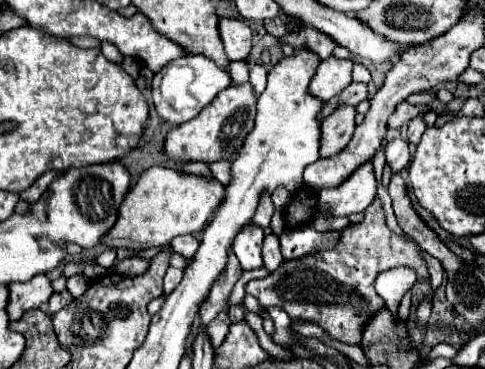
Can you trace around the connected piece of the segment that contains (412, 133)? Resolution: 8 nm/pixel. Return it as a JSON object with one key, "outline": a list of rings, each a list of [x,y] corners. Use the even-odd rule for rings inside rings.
{"outline":[[[421,112],[419,116],[415,116],[411,122],[409,122],[409,132],[407,132],[407,140],[411,142],[411,144],[417,144],[419,142],[419,138],[423,136],[423,132],[425,132],[425,112]]]}

